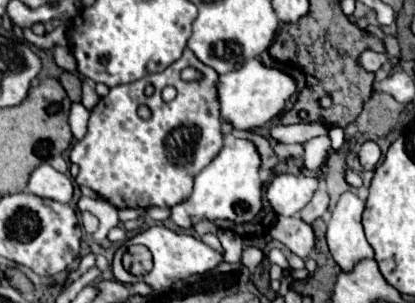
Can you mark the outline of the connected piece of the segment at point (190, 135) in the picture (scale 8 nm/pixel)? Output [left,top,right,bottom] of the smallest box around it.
[70,49,224,209]

